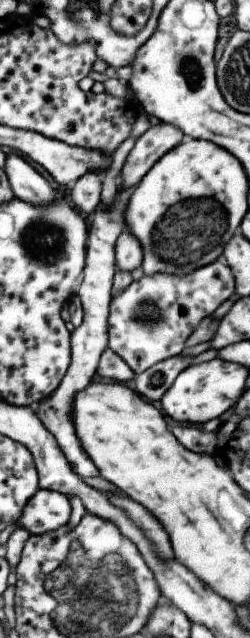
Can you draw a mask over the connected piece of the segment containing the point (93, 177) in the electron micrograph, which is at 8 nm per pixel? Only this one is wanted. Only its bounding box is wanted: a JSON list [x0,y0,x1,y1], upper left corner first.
[70,171,103,214]

